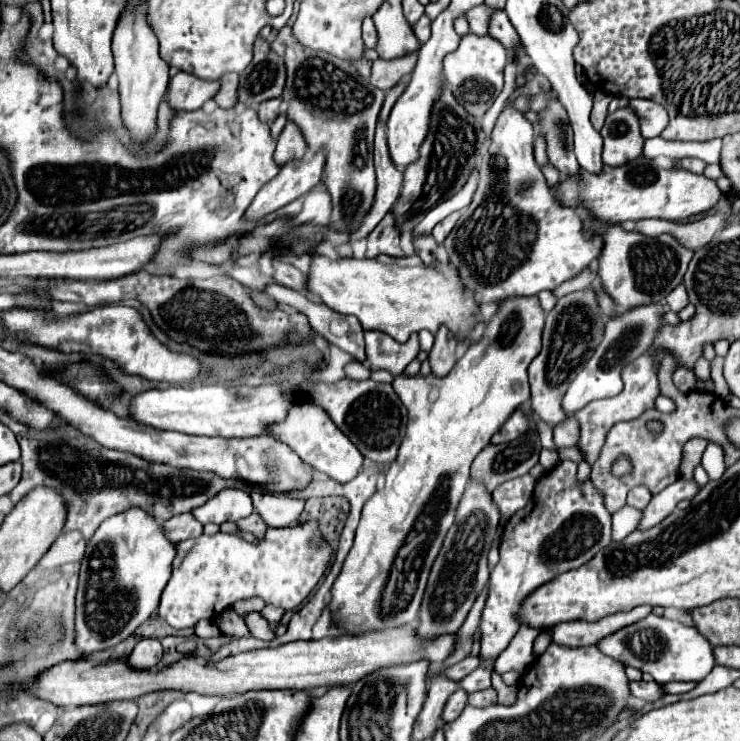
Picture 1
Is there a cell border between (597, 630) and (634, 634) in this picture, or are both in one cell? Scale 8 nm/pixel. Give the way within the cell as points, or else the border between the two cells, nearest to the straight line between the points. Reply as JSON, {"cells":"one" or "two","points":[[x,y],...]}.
{"cells":"two","points":[[597,646],[605,637],[620,631],[623,627],[641,622],[652,612]]}

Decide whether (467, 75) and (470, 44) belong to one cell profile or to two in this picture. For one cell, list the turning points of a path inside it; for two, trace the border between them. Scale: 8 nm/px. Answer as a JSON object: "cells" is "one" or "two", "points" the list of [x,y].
{"cells":"one","points":[[466,66]]}

